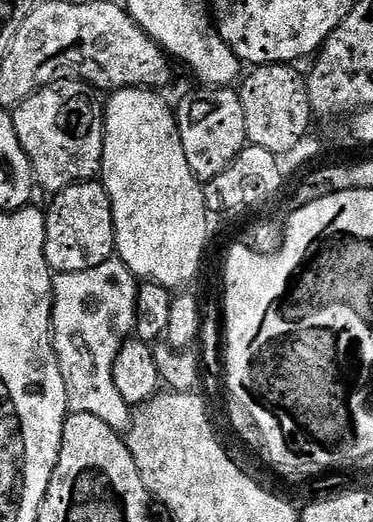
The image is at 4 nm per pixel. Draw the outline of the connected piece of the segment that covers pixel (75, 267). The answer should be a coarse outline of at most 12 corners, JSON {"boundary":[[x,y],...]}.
{"boundary":[[77,182],[47,207],[44,255],[78,273],[113,257],[112,202]]}

